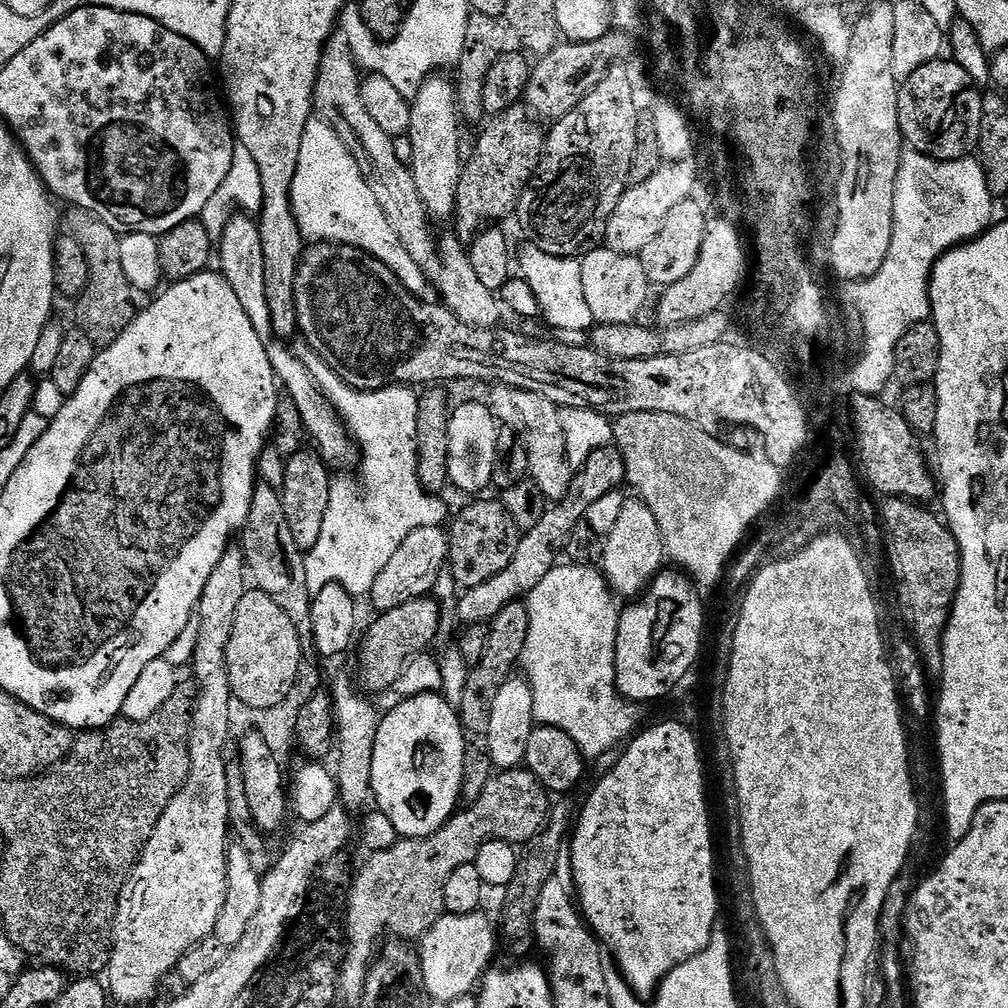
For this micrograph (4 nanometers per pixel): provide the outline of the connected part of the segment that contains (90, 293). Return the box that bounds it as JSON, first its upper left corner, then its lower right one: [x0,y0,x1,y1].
[67,207,138,349]

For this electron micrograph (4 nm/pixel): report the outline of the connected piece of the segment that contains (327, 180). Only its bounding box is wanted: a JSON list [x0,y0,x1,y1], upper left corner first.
[292,118,426,293]

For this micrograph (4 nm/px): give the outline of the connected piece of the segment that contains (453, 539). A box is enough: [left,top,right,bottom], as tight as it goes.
[447,499,522,589]

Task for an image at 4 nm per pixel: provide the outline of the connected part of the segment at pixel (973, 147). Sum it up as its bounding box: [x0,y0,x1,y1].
[898,58,984,160]

